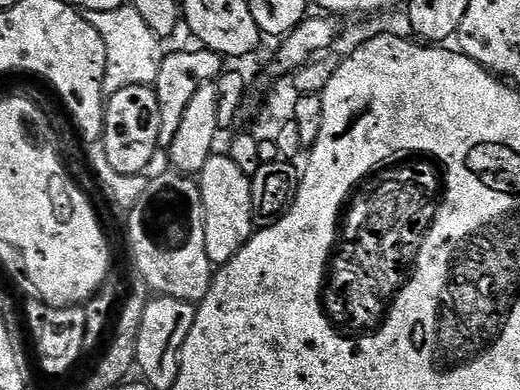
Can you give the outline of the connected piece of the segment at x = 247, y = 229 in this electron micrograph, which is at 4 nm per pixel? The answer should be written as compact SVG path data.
M216 152L210 160L206 160L206 168L198 175L200 191L202 192L202 204L206 216L206 256L210 256L213 267L219 268L226 265L240 249L248 243L248 239L254 233L254 215L252 213L252 179L227 153Z

